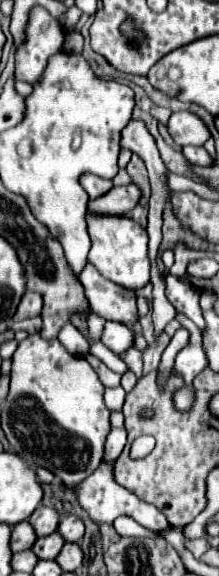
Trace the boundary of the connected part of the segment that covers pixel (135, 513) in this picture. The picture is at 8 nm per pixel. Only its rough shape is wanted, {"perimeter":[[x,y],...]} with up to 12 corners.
{"perimeter":[[101,464],[75,486],[79,504],[95,522],[135,518],[161,536],[167,518],[111,478]]}

